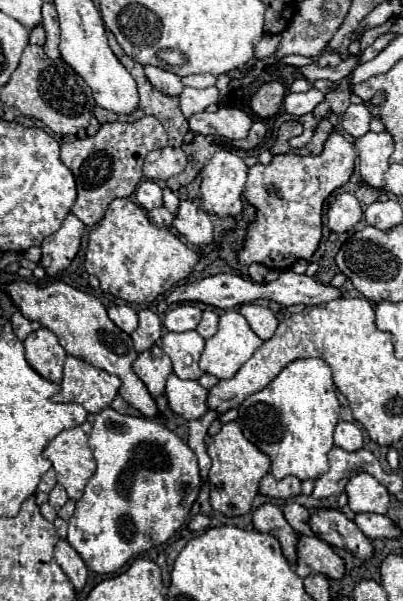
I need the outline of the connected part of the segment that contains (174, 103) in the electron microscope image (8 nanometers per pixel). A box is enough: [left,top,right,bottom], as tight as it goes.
[94,31,188,147]

